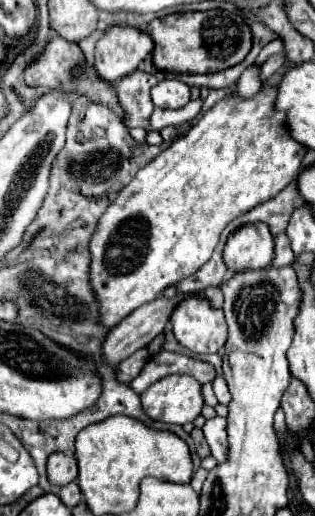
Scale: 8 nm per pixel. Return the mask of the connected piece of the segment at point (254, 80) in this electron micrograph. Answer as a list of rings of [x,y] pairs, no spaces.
[[[251,65],[245,69],[245,73],[239,77],[235,93],[241,97],[251,97],[261,89],[261,79],[259,79],[259,65]]]

